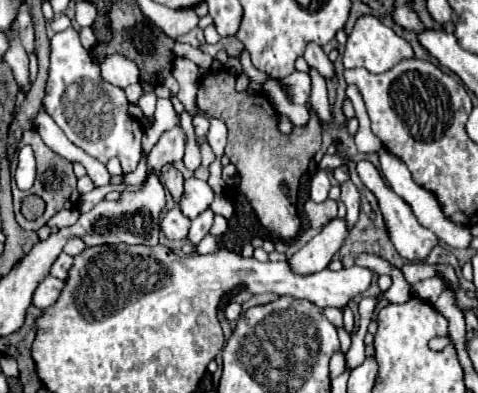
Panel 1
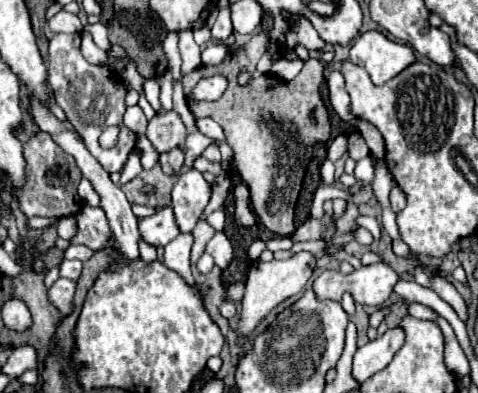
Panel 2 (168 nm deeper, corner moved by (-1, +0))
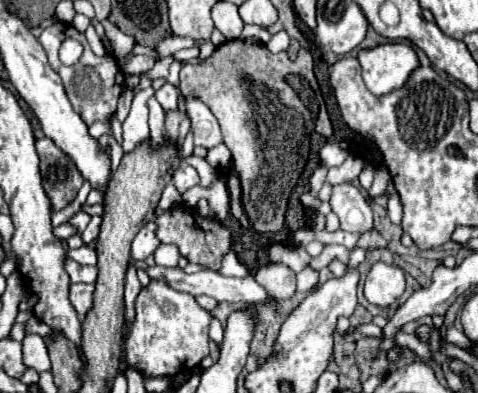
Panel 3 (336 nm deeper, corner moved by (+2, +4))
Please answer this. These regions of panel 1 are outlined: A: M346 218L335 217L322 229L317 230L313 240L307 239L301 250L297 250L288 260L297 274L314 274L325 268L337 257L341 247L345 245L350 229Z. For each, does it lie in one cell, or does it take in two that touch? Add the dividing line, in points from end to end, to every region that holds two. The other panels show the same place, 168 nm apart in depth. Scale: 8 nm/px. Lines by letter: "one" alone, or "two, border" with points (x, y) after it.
A: one

